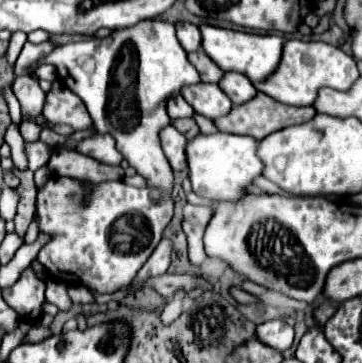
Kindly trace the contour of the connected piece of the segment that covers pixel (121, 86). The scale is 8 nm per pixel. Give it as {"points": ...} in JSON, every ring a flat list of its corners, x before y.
{"points":[[147,19,139,21,139,25,113,31,107,41,83,39,61,45,31,65,31,71,43,63,55,65,59,81,83,99,91,119,95,121,95,129,99,133,109,133,117,141,117,149,137,171,137,175,147,181,151,199,161,201,165,195,171,195,173,171,161,151,159,141,159,131,171,125,165,103,169,97,179,95,183,85,201,81,177,41,173,23]]}

